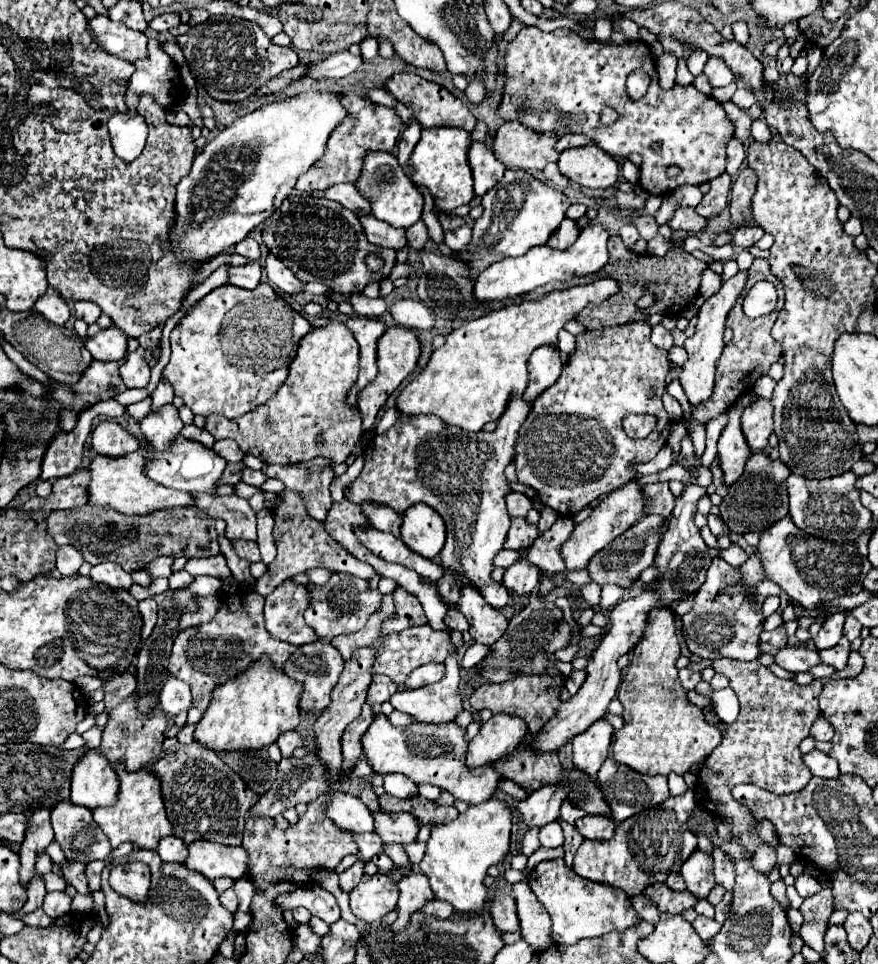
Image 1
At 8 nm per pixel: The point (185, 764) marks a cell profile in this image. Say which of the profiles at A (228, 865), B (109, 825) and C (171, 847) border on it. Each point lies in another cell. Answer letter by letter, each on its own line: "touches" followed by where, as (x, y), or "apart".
A: touches (215, 842)
B: touches (163, 800)
C: touches (180, 839)

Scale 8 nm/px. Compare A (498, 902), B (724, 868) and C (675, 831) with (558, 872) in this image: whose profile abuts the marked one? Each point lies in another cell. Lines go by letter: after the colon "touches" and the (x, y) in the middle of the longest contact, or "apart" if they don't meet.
A: apart
B: apart
C: touches (599, 882)

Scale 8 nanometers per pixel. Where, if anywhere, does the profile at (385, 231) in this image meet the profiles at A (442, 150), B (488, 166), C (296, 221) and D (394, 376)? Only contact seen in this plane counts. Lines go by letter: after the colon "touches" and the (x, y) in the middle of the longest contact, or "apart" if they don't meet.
A: apart
B: apart
C: touches (370, 242)
D: apart

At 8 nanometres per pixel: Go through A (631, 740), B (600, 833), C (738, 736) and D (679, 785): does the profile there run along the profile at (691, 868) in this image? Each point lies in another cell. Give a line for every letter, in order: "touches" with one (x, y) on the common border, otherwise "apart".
A: apart
B: apart
C: apart
D: apart

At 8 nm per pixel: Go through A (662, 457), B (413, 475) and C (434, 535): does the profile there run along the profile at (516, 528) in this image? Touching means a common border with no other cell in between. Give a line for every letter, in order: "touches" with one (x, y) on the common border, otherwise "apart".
A: apart
B: touches (506, 532)
C: apart

